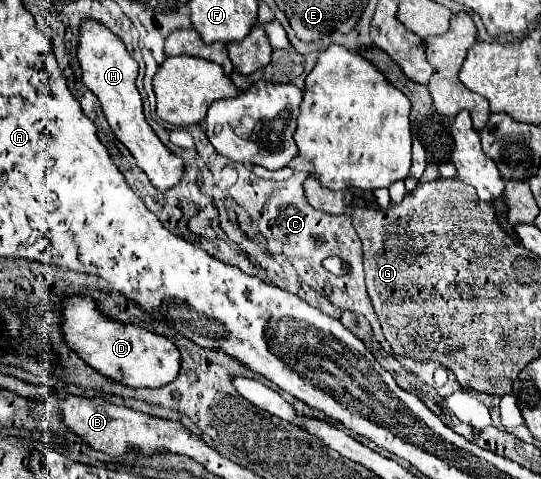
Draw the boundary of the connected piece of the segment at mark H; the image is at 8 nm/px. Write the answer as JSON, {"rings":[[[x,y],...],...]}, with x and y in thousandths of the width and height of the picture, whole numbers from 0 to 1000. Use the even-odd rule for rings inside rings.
{"rings":[[[153,38],[146,50],[146,96],[142,96],[142,121],[150,129],[153,146],[153,175],[183,205],[187,225],[194,234],[194,246],[216,284],[253,342],[268,355],[279,384],[287,392],[309,397],[323,388],[335,376],[338,363],[338,334],[323,326],[283,276],[283,267],[272,259],[264,238],[264,213],[250,180],[253,163],[253,129],[235,109],[231,92],[224,92],[224,79],[216,79],[201,58],[194,58],[187,46],[172,38]]]}

